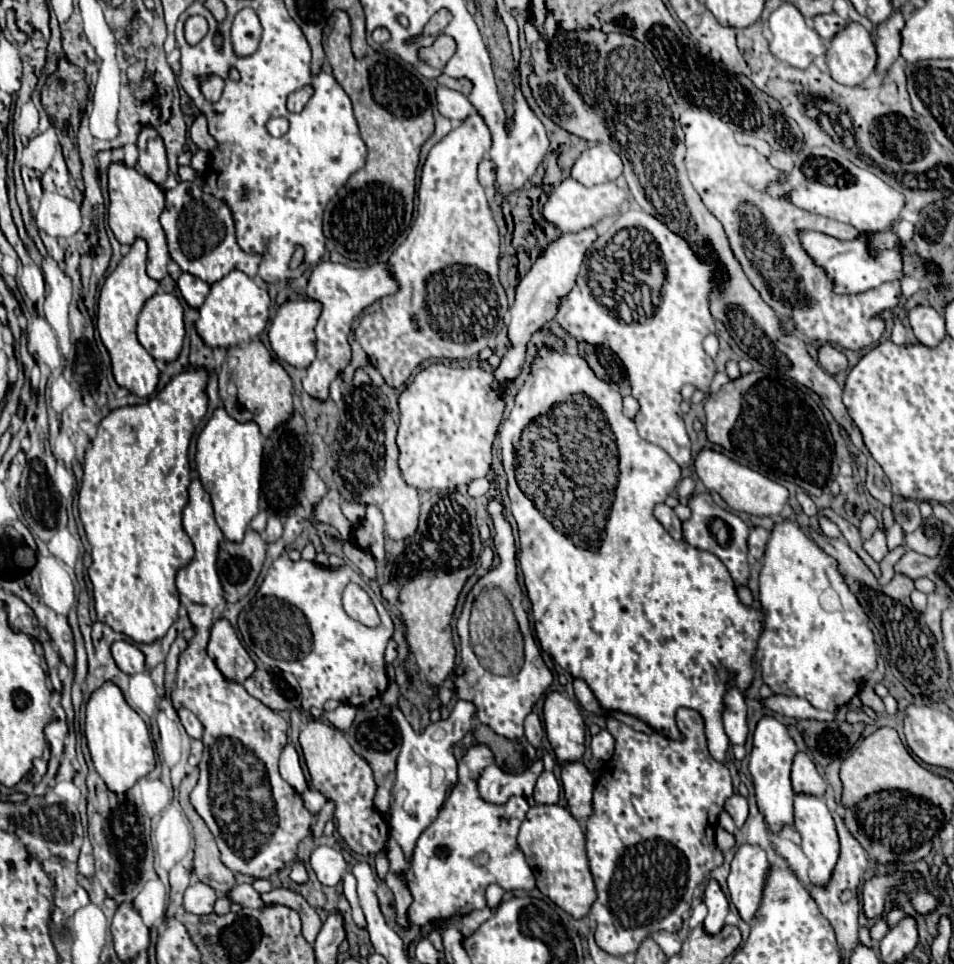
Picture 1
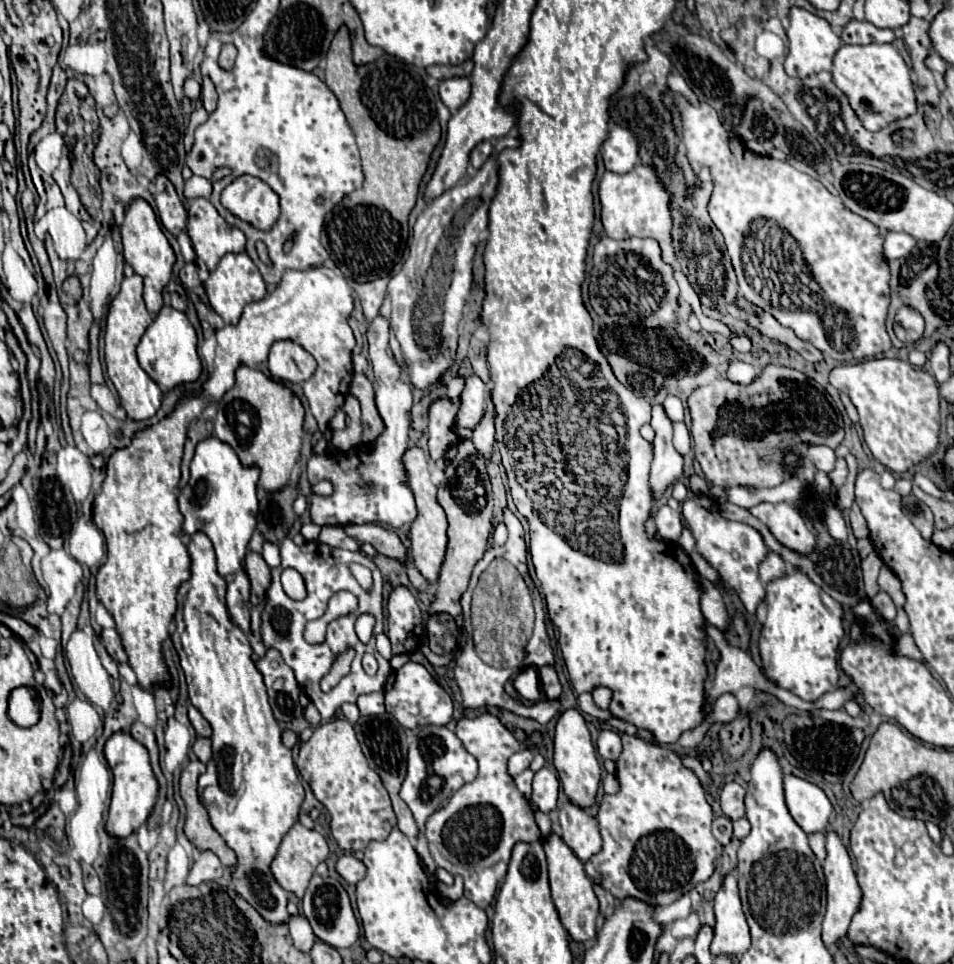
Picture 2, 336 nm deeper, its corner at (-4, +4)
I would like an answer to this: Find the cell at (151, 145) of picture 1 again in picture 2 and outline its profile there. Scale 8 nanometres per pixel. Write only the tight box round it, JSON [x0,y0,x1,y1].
[154,175,186,235]

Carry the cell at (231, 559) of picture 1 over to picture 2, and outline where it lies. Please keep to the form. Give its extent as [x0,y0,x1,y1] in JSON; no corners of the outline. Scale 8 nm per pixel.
[244,551,270,605]

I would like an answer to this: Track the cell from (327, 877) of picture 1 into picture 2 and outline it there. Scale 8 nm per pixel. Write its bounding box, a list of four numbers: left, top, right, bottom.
[336,855,366,883]

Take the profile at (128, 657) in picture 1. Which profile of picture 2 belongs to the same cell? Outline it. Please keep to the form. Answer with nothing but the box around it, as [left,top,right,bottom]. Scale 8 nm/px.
[100,629,128,663]

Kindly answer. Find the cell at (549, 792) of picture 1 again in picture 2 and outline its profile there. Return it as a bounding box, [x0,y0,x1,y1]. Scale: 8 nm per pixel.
[530,767,558,813]

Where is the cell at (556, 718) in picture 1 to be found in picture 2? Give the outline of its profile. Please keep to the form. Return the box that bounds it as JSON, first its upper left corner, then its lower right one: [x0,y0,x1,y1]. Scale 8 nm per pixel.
[554,709,600,809]

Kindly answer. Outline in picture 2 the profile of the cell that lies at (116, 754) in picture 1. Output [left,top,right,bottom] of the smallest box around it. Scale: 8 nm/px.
[104,731,158,837]

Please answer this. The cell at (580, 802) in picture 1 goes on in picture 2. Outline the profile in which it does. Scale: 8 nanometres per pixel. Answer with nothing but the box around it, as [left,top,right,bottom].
[560,801,602,861]

